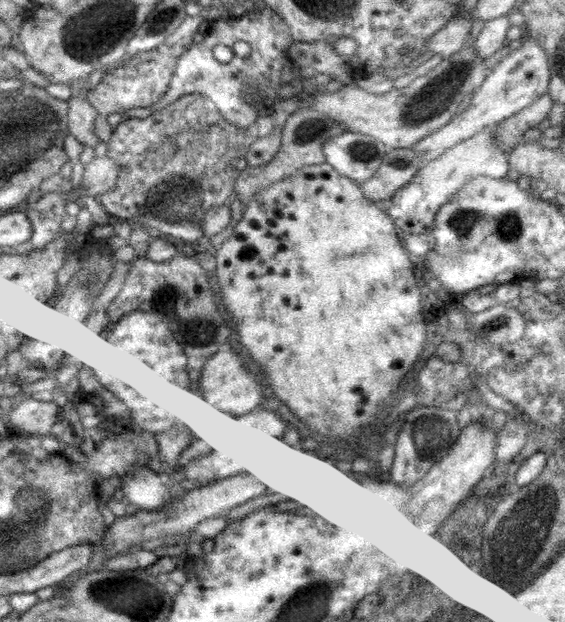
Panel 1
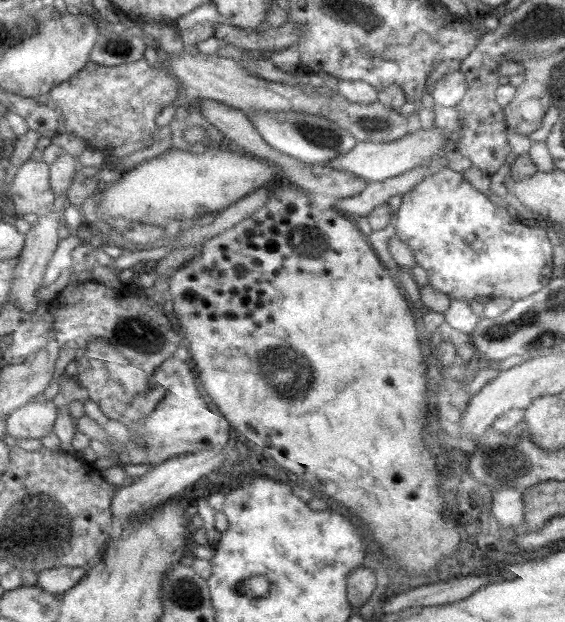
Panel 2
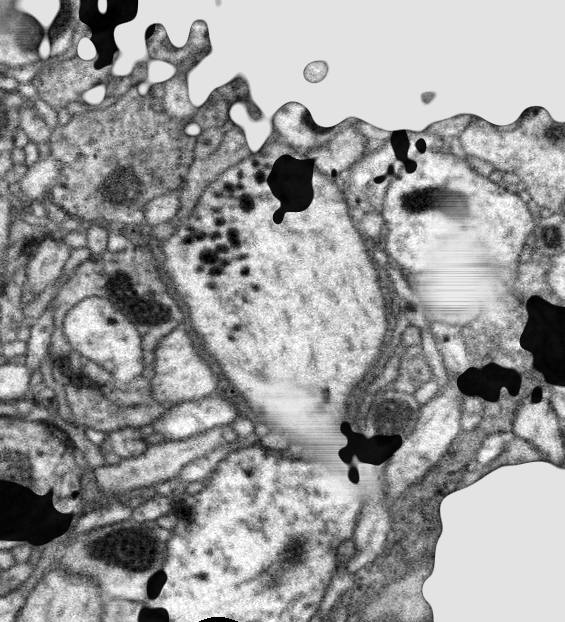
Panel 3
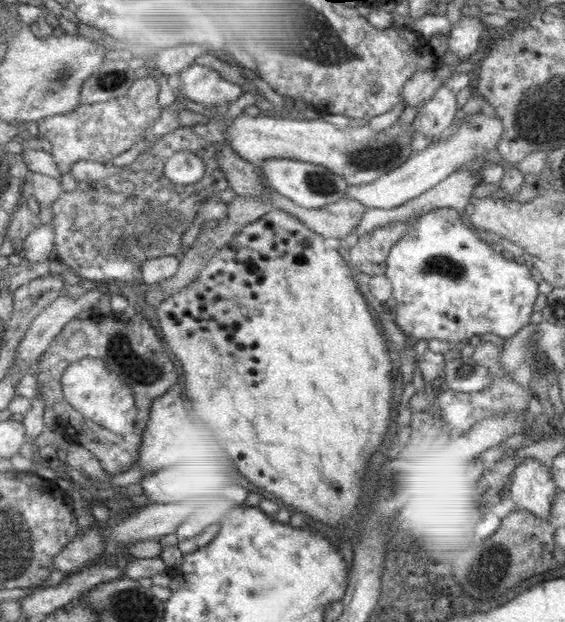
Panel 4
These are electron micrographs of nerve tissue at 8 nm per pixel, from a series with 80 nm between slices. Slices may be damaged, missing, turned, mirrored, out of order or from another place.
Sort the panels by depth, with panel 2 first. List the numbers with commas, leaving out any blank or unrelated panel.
2, 4, 3, 1

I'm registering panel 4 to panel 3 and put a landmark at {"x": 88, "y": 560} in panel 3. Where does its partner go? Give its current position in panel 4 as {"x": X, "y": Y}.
{"x": 83, "y": 618}

